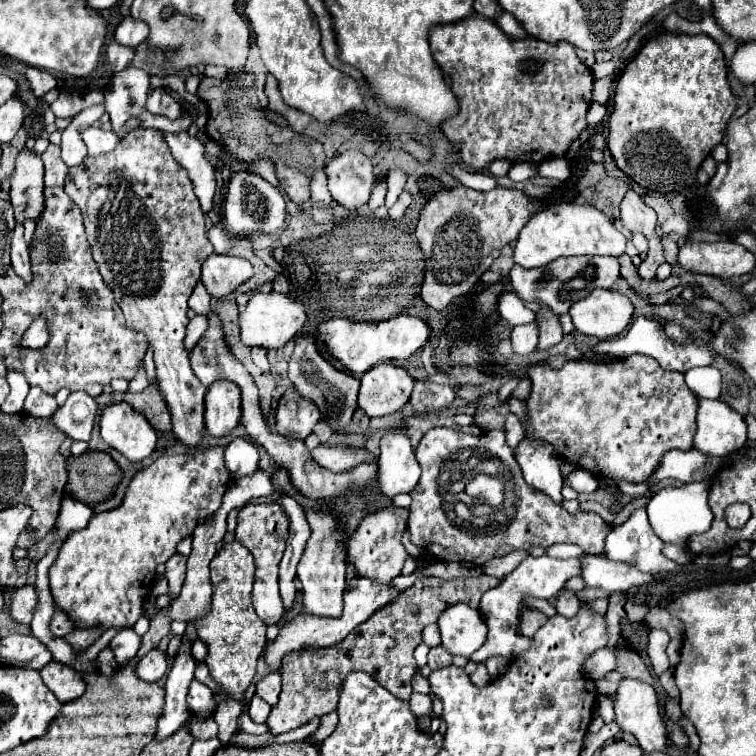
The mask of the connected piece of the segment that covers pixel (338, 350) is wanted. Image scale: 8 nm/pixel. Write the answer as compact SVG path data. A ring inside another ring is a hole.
M396 316L388 322L348 322L346 318L330 318L316 326L316 338L324 342L328 354L342 364L342 370L350 374L364 374L372 366L384 360L408 360L416 354L430 336L430 328L424 320L414 316Z

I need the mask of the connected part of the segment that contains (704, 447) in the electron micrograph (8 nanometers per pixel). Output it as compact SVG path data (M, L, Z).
M700 400L694 448L712 458L724 458L746 442L746 422L722 400Z

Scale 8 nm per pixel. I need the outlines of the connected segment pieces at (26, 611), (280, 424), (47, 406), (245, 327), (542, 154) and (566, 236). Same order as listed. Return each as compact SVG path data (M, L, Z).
M34 586L16 588L12 598L10 598L10 604L8 604L10 618L14 622L18 622L18 624L30 624L34 608L36 608L36 602L38 602L38 598L36 598Z
M288 392L280 398L276 408L276 432L284 438L300 438L304 440L312 434L314 424L320 420L320 410L300 398L300 402L288 402Z
M32 386L28 396L26 396L26 404L24 404L24 412L32 414L32 416L52 416L58 408L58 402L54 396L44 394L38 386Z
M252 294L248 306L244 312L240 312L240 330L242 330L242 342L246 346L260 346L260 348L284 348L288 340L294 340L300 336L304 324L306 324L306 308L302 302L286 296L286 294Z
M480 14L450 24L436 24L430 28L428 40L434 62L442 74L450 78L450 90L460 106L458 114L444 120L440 130L454 146L458 146L466 168L482 172L494 160L540 164L548 156L564 156L570 144L586 130L586 112L590 108L594 76L590 68L578 60L574 46L568 42L548 44L532 36L514 38L504 34L494 20Z
M558 202L552 204L538 214L534 214L528 224L520 230L514 248L514 262L522 268L544 268L562 256L578 256L578 254L606 254L620 256L624 254L626 238L618 232L612 220L590 204L574 204L574 202Z

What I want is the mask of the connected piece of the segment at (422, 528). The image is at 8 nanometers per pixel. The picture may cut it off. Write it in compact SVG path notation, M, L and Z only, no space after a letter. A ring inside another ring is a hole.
M432 428L422 436L416 448L416 460L422 468L422 476L418 480L418 486L410 492L412 496L410 520L408 520L410 542L422 548L424 552L434 554L442 562L470 562L474 566L482 566L486 560L494 556L504 556L514 550L526 550L530 546L548 548L558 542L578 544L590 554L604 552L604 540L612 528L596 512L570 514L550 496L536 490L534 486L528 486L514 460L512 448L506 444L504 430L490 430L486 434L472 436L454 428ZM476 448L482 448L492 456L500 458L502 464L510 468L510 480L502 506L492 508L490 516L464 518L456 514L456 504L458 502L464 502L466 506L472 504L464 500L466 498L464 494L450 492L452 486L450 476L454 470L456 456L460 452Z

